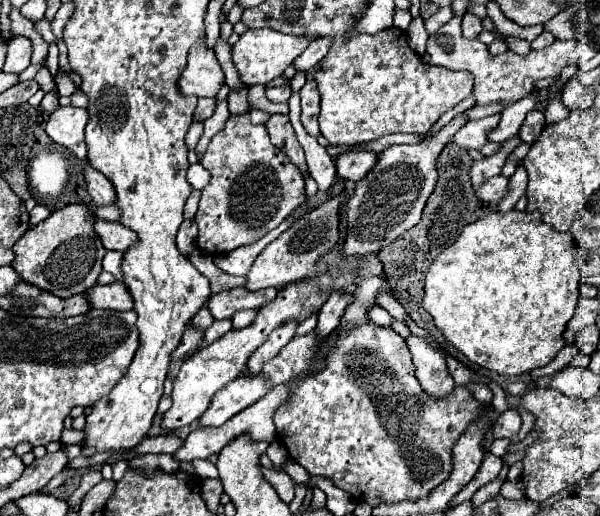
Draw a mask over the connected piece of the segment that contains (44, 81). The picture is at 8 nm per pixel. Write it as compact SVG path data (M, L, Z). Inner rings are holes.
M43 64L43 66L41 66L41 70L37 72L35 80L37 80L37 84L41 86L41 90L45 90L45 92L49 92L49 90L53 90L53 88L55 88L55 80L53 80L53 76L51 76L51 72L49 72L47 64Z

